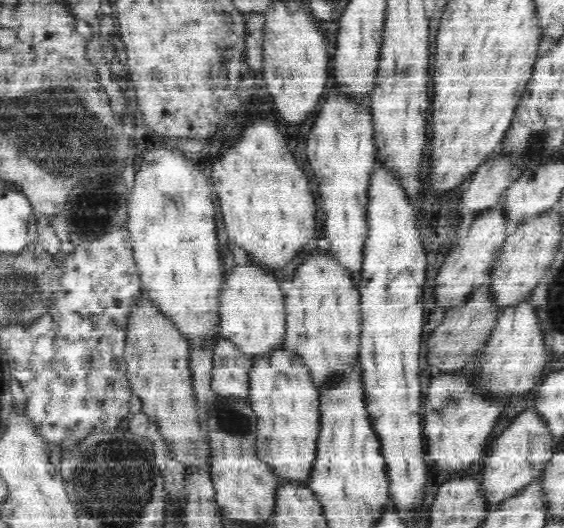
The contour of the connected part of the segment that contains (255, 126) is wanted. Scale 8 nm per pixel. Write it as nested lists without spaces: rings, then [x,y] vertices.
[[[253,121],[232,149],[214,161],[211,172],[229,243],[246,249],[253,265],[270,271],[286,267],[316,235],[318,201],[308,186],[308,176],[270,121]]]

